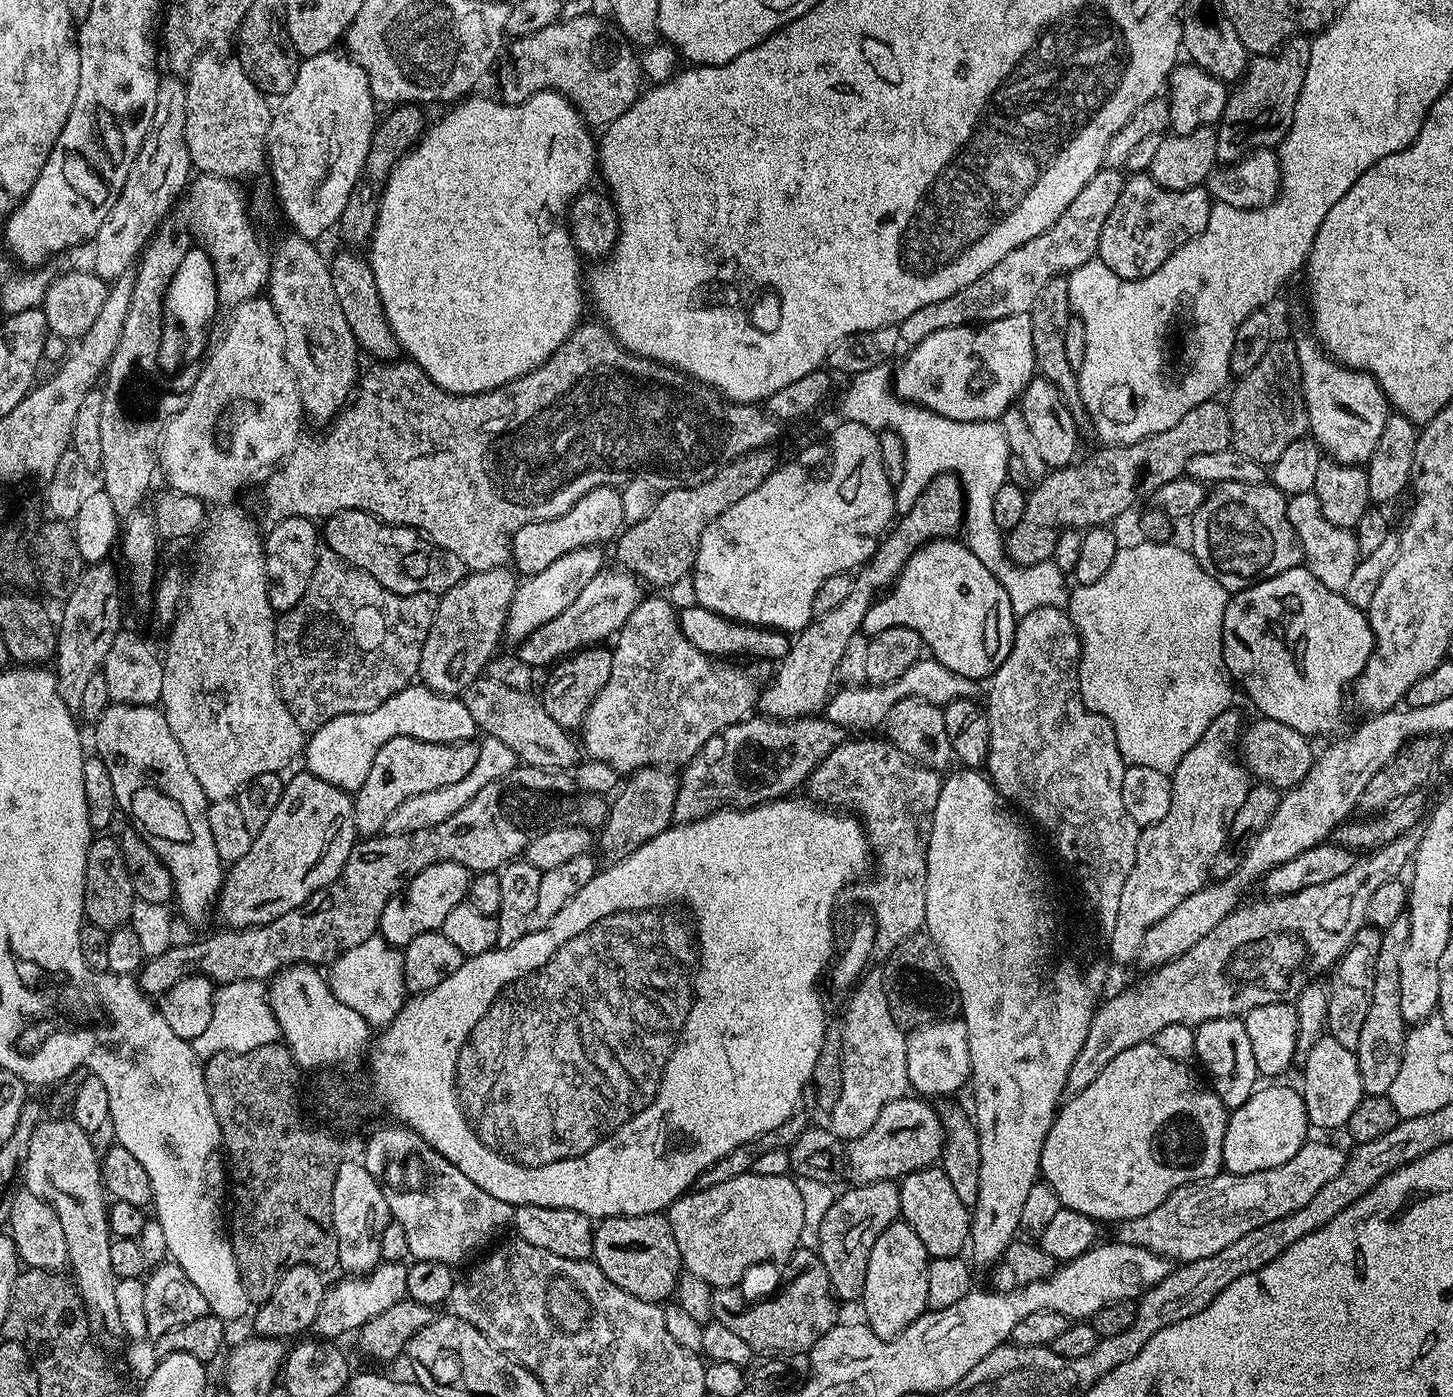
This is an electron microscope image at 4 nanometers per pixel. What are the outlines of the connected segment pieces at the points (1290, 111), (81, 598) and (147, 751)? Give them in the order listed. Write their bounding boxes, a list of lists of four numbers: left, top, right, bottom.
[[1216,34,1312,165],[54,561,122,714],[95,704,226,924]]

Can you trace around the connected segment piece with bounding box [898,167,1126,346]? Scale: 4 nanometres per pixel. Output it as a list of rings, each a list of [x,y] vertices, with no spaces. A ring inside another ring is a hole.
[[[1101,168],[1086,186],[1062,210],[1062,218],[1050,226],[1038,238],[1030,238],[1018,250],[1010,250],[998,266],[990,266],[986,274],[974,278],[970,286],[962,286],[950,298],[942,298],[942,302],[930,302],[930,306],[922,306],[922,310],[914,310],[910,318],[898,325],[900,339],[911,346],[922,342],[922,338],[930,338],[934,330],[957,328],[963,324],[975,326],[986,324],[989,320],[1010,318],[1032,309],[1034,298],[1038,298],[1038,290],[1046,286],[1046,282],[1063,277],[1078,266],[1097,259],[1098,242],[1102,238],[1102,226],[1106,226],[1106,218],[1110,218],[1110,210],[1114,210],[1114,202],[1118,202],[1118,194],[1122,194],[1125,173],[1118,168]]]

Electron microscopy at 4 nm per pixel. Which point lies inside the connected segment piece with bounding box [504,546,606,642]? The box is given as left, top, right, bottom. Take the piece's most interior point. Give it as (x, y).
(538, 598)

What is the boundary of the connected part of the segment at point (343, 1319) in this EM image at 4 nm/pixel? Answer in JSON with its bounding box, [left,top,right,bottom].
[314,1263,407,1338]

